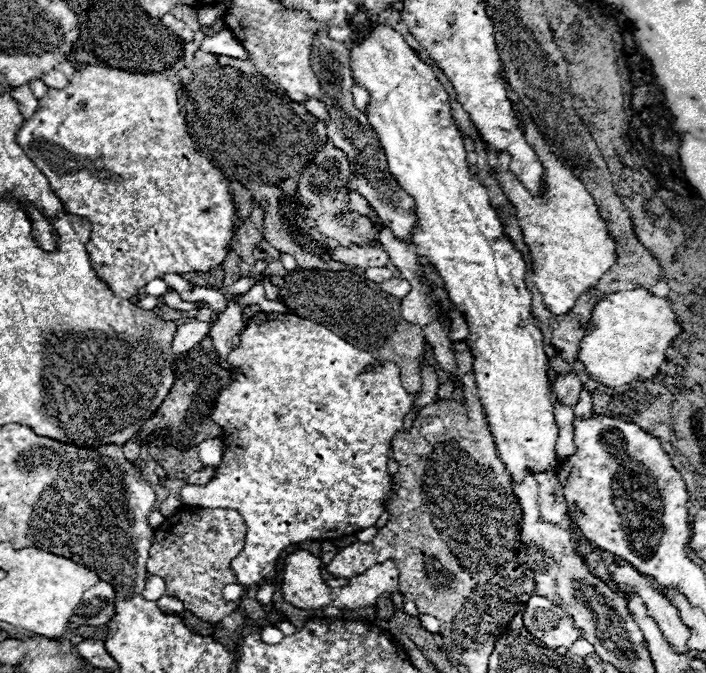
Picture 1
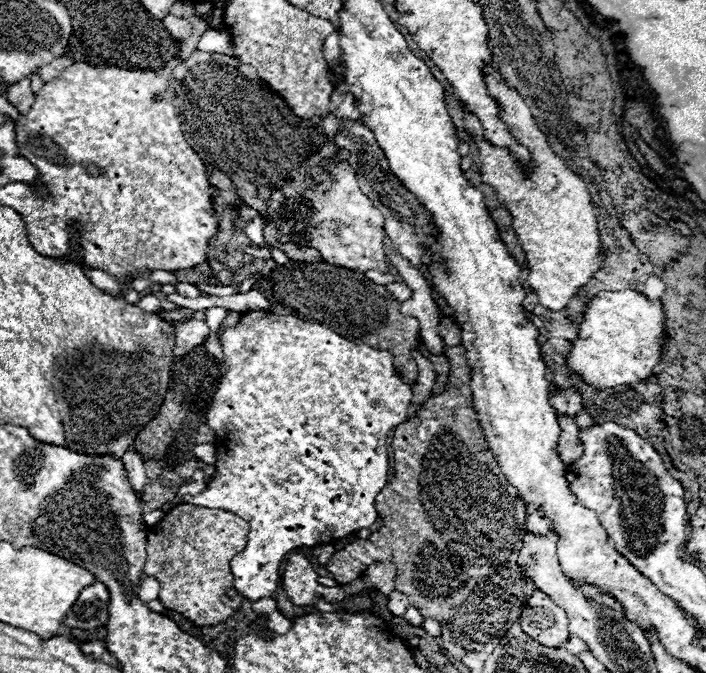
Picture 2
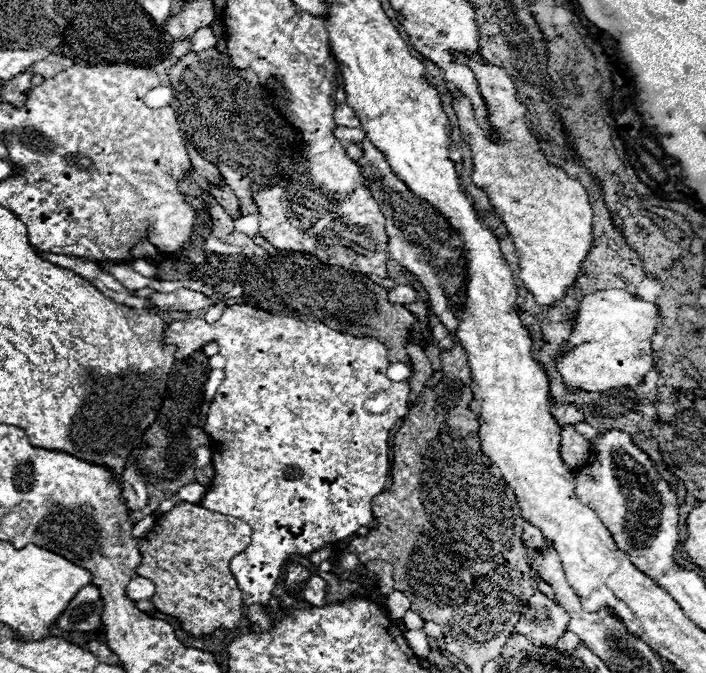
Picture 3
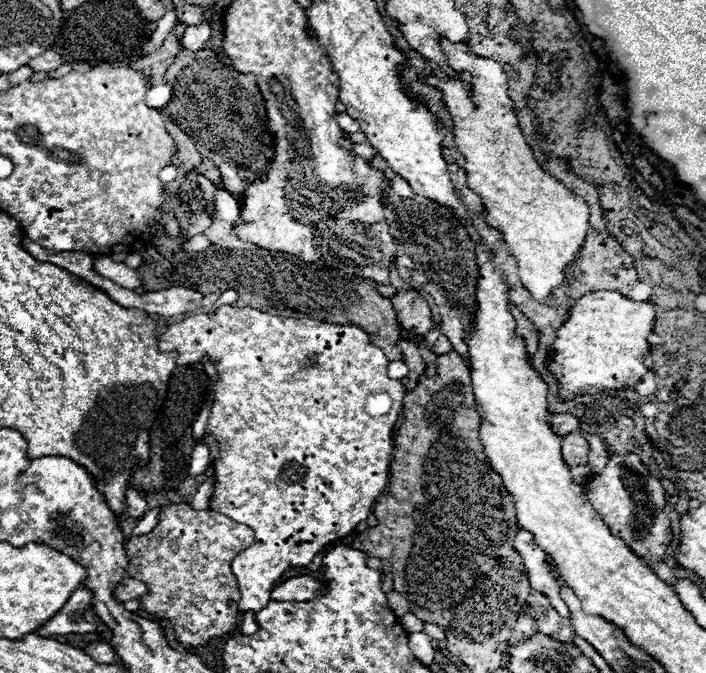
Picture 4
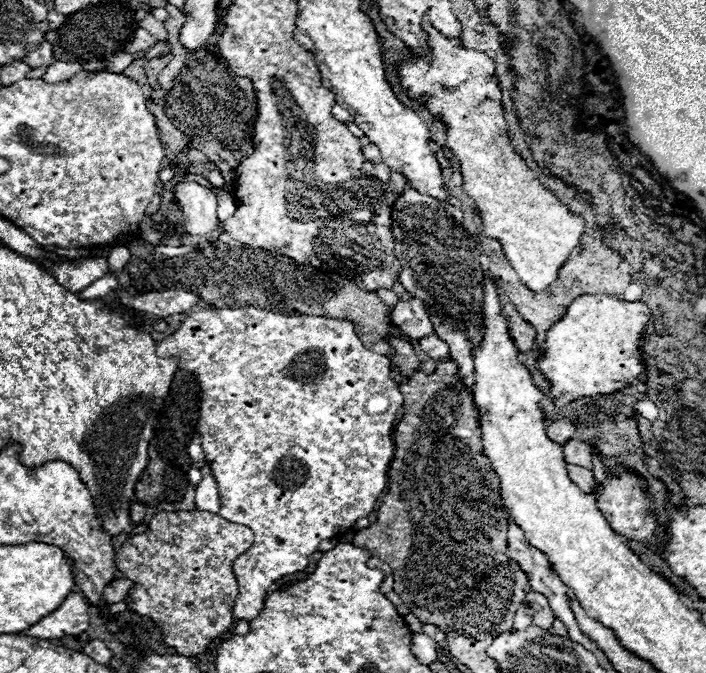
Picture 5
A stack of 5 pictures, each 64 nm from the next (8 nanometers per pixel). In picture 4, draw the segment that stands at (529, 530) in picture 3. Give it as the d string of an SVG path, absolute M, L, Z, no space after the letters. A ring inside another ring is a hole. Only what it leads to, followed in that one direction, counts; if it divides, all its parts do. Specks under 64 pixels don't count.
M518 530L514 534L514 550L524 560L524 568L528 572L530 586L534 590L542 592L544 596L548 596L552 608L556 608L556 612L560 612L562 618L568 618L570 620L570 610L564 604L564 600L560 598L560 582L550 574L548 554L540 546L536 546L532 542L532 534Z

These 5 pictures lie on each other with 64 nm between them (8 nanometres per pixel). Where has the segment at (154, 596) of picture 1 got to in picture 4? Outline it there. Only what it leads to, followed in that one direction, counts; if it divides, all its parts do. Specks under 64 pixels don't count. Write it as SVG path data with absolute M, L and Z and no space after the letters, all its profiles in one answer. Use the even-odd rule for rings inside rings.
M126 576L126 580L120 582L120 586L116 588L114 598L120 600L120 602L126 602L126 600L134 600L134 598L146 594L146 592L148 592L146 584L142 584L140 580L134 580L134 578L130 578L130 576Z

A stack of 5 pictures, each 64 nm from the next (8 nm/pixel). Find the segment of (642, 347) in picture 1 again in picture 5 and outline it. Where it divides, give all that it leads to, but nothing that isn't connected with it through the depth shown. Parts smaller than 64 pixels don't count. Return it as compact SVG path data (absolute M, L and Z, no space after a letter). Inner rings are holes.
M586 294L576 298L566 314L546 332L546 342L540 346L540 356L536 368L546 376L550 384L550 398L554 406L562 408L578 398L588 398L596 394L612 394L634 382L640 374L640 348L638 340L644 334L644 326L650 320L650 308L644 302L622 302L606 294Z

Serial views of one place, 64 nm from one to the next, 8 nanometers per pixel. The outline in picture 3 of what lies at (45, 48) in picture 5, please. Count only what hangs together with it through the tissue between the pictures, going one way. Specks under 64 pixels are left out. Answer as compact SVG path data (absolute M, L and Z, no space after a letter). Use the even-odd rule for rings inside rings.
M50 52L50 56L46 58L46 60L40 60L38 64L32 64L32 72L34 74L42 74L44 78L52 78L52 76L56 76L58 72L62 72L64 68L68 68L68 66L72 66L74 62L70 60L70 58L66 58L66 56L58 56L58 54L54 54L54 52Z

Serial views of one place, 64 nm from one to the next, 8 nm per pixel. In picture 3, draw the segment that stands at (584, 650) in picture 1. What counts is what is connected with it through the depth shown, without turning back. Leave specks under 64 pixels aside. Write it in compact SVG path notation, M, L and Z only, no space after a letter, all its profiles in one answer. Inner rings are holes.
M566 630L564 632L564 636L558 640L558 644L556 644L556 648L560 648L560 650L568 650L568 652L572 652L576 646L580 644L580 638L574 634L574 632L570 632L570 630Z

